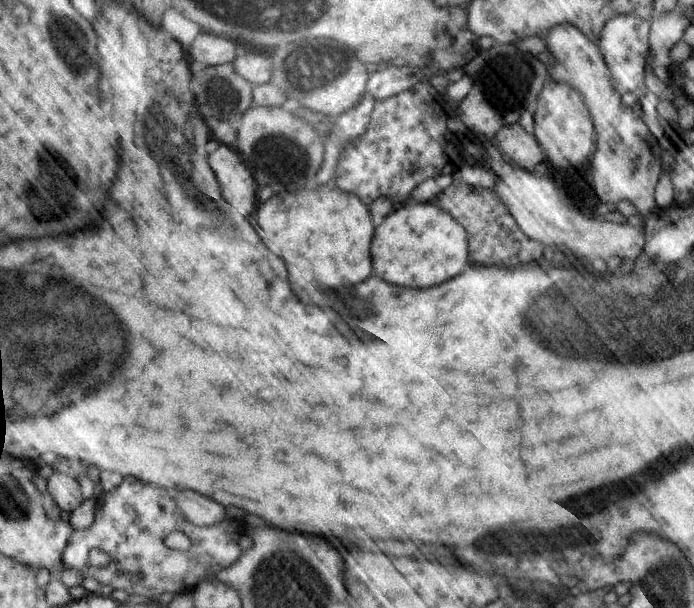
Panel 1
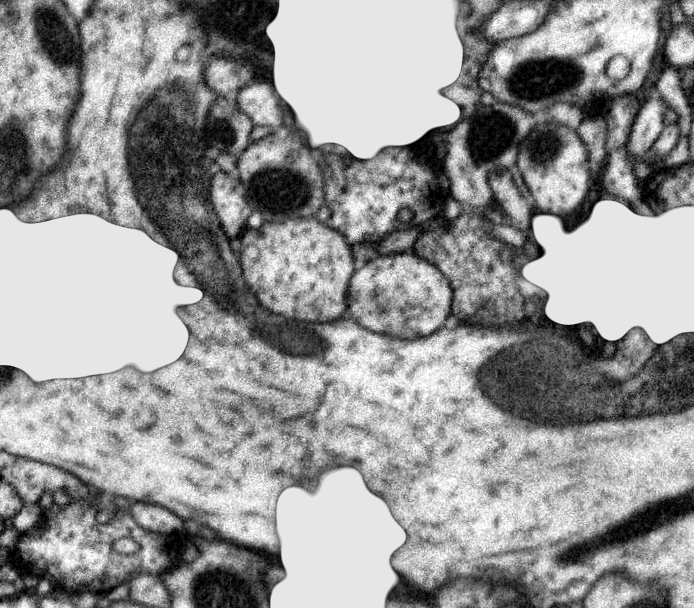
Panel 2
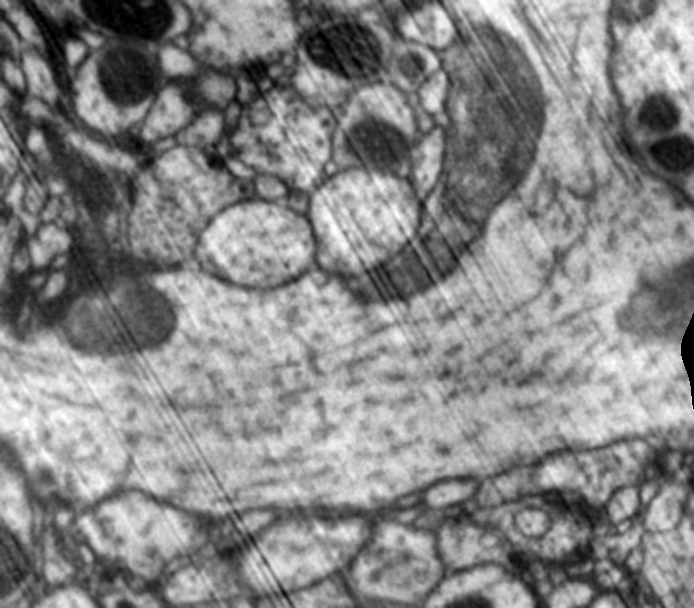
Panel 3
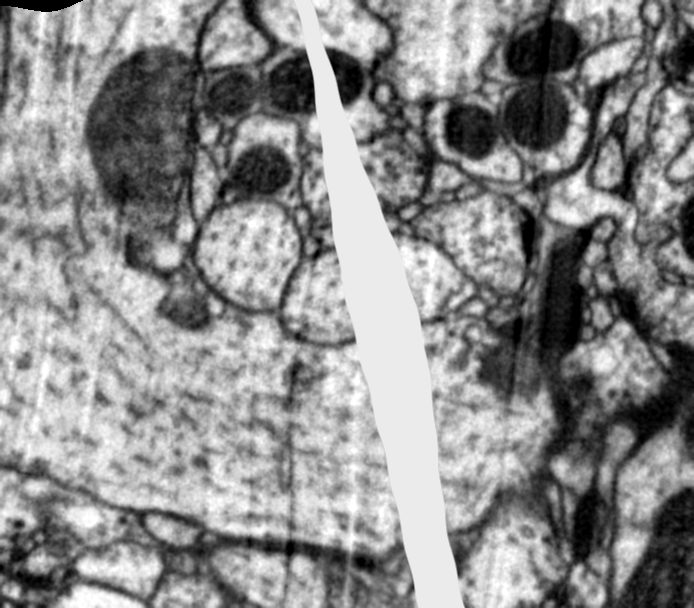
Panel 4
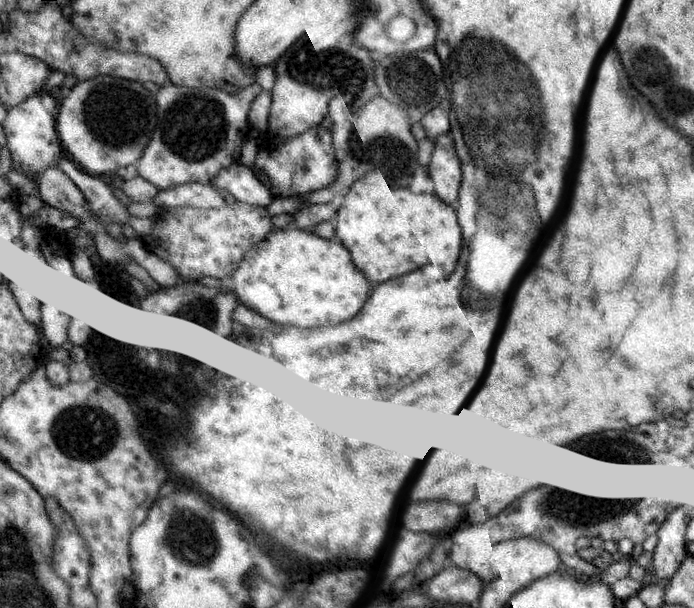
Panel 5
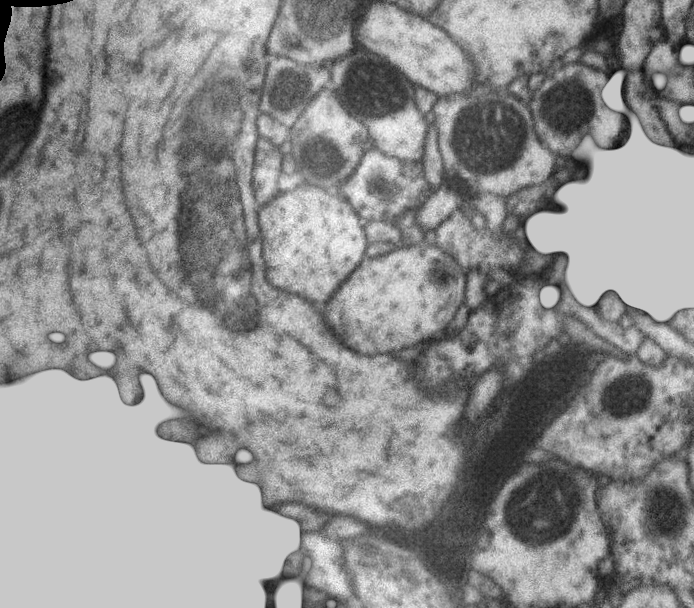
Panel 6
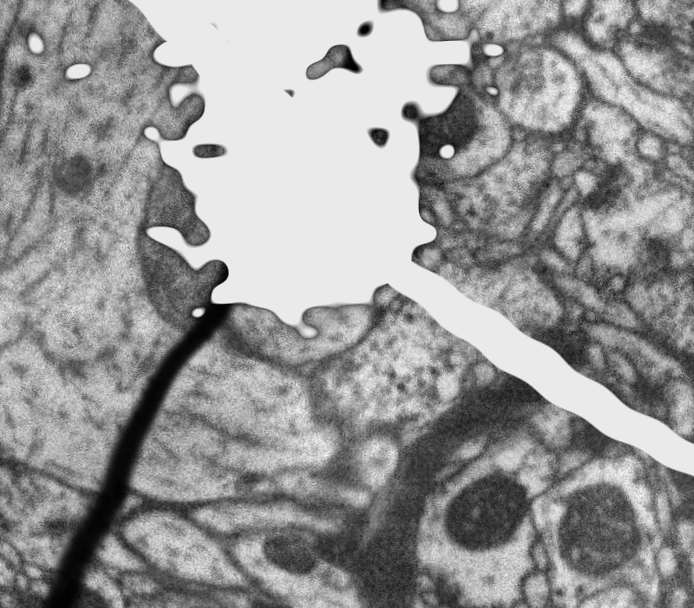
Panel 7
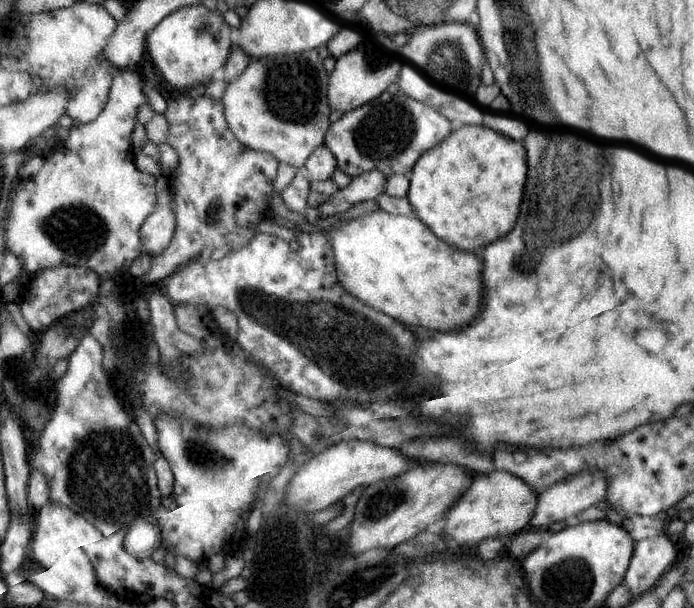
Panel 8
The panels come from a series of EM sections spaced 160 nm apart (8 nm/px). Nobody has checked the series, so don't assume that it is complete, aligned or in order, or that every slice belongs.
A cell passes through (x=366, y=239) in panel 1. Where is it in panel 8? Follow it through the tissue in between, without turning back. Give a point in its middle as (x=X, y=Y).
(x=468, y=188)

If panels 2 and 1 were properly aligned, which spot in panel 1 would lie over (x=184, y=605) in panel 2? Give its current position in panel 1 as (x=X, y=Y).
(x=249, y=596)

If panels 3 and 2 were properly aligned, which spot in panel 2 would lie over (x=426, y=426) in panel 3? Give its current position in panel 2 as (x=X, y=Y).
(x=207, y=460)

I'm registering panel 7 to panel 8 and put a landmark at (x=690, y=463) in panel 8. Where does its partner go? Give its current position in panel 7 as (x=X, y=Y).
(x=18, y=514)

